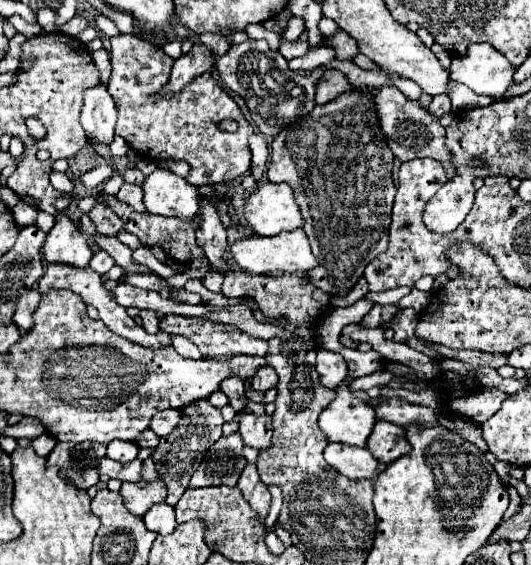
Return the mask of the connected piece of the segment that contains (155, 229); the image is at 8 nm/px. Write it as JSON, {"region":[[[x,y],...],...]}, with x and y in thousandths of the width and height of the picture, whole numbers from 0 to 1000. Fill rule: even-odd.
{"region":[[[198,349],[198,356],[205,359],[205,366],[217,373],[217,381],[235,395],[235,405],[250,416],[262,419],[262,427],[273,437],[303,437],[326,462],[337,465],[360,465],[371,451],[379,451],[379,437],[371,437],[367,430],[367,402],[371,402],[371,388],[363,388],[363,395],[341,395],[341,388],[303,388],[299,381],[281,381],[281,377],[258,377],[250,373],[247,363],[220,356],[220,349]]]}

